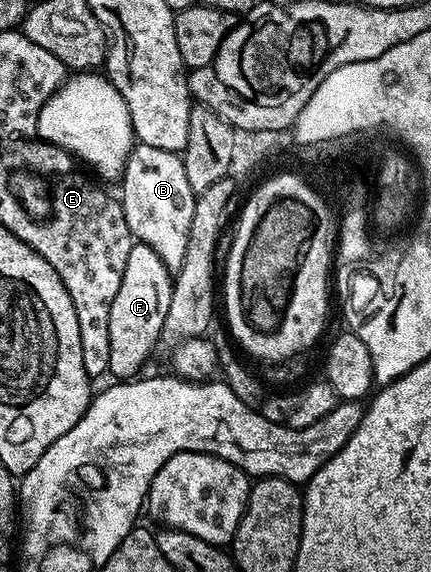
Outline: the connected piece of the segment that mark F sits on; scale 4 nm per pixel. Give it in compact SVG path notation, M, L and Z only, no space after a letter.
M135 242L134 248L128 253L128 265L124 265L124 277L120 281L120 290L116 293L116 301L112 301L112 313L108 313L109 374L118 381L129 381L139 374L138 371L150 359L154 346L159 346L164 329L164 317L170 312L172 297L172 273L160 261L156 249Z

